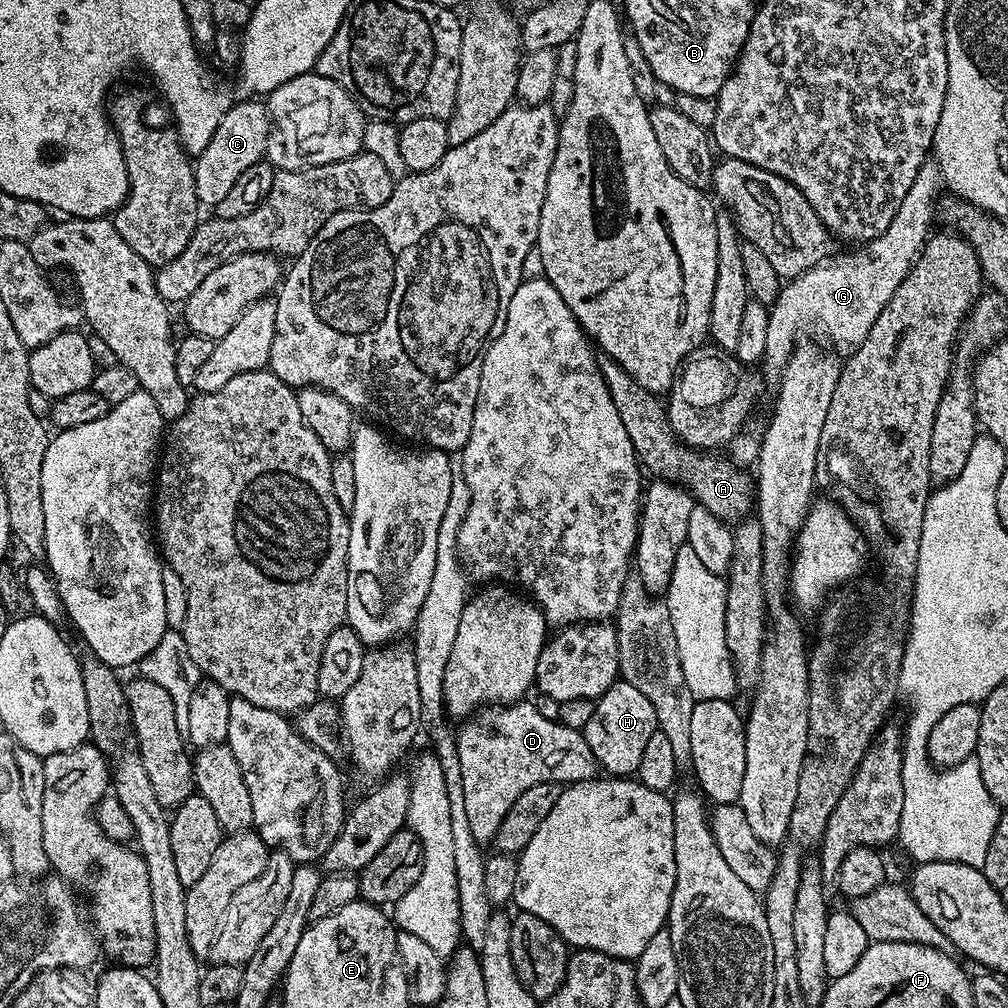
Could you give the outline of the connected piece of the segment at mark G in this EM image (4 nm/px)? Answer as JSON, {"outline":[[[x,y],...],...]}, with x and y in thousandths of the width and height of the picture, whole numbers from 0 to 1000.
{"outline":[[[918,160],[891,211],[873,236],[860,239],[845,252],[826,252],[775,285],[773,296],[763,307],[757,364],[768,372],[777,370],[789,349],[792,331],[810,329],[840,347],[847,347],[858,337],[863,324],[886,295],[887,288],[898,278],[917,245],[936,185],[936,175],[928,160]]]}

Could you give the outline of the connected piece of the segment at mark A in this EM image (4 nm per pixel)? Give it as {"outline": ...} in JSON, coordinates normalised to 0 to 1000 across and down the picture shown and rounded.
{"outline":[[[596,352],[595,370],[601,379],[601,387],[605,387],[605,395],[609,395],[609,403],[617,414],[617,423],[621,423],[621,431],[625,431],[625,438],[631,447],[631,455],[640,465],[648,469],[648,473],[666,476],[687,489],[687,495],[691,501],[713,516],[719,518],[734,518],[747,507],[748,504],[748,476],[742,472],[735,461],[725,455],[717,456],[714,450],[703,450],[698,446],[684,444],[675,439],[667,429],[663,418],[663,406],[660,398],[654,392],[643,389],[625,373],[613,359],[604,353]]]}

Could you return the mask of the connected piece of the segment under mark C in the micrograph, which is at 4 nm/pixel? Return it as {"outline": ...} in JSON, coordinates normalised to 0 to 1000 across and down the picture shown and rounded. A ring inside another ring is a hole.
{"outline":[[[242,97],[239,103],[222,107],[220,121],[216,121],[216,129],[212,129],[212,137],[208,137],[208,145],[200,149],[192,159],[192,185],[194,195],[199,203],[212,204],[224,196],[224,191],[248,169],[248,165],[259,162],[266,150],[266,131],[270,121],[266,114],[265,102],[254,97]]]}

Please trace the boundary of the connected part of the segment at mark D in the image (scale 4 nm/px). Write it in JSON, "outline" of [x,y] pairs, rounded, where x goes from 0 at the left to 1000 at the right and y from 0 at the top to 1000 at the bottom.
{"outline":[[[513,696],[503,700],[488,700],[467,712],[451,727],[454,760],[458,760],[458,788],[462,791],[462,815],[466,815],[466,827],[470,827],[473,837],[487,838],[492,832],[494,819],[502,812],[506,800],[514,796],[517,788],[522,788],[526,780],[546,776],[563,780],[575,774],[585,774],[592,769],[593,759],[585,740],[581,740],[579,727],[566,723],[555,714],[538,712],[526,696]]]}

